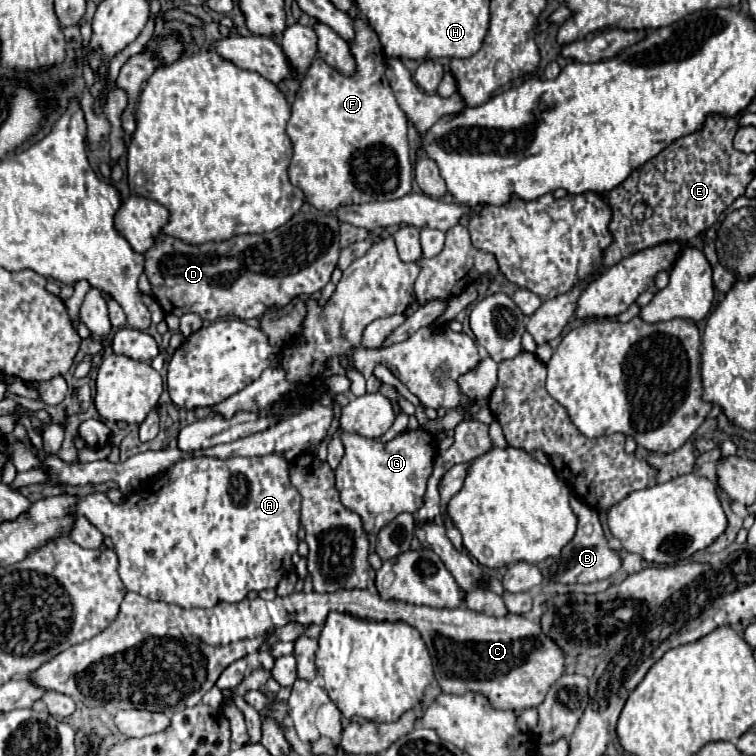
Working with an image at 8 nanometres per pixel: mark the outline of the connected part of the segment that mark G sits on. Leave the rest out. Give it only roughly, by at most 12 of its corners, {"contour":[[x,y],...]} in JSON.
{"contour":[[339,431],[341,503],[377,535],[419,511],[437,453],[429,431],[387,443]]}

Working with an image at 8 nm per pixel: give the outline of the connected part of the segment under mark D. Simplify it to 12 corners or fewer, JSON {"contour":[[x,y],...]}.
{"contour":[[305,203],[263,235],[161,235],[165,313],[261,319],[321,291],[339,219]]}

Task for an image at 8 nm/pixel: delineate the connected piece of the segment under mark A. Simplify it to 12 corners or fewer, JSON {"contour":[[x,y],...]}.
{"contour":[[281,455],[81,497],[127,591],[239,603],[293,569]]}

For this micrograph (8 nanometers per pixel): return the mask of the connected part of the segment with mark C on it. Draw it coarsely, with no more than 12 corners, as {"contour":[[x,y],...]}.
{"contour":[[367,589],[281,597],[281,627],[331,611],[405,621],[445,693],[539,707],[565,651],[523,615]]}

